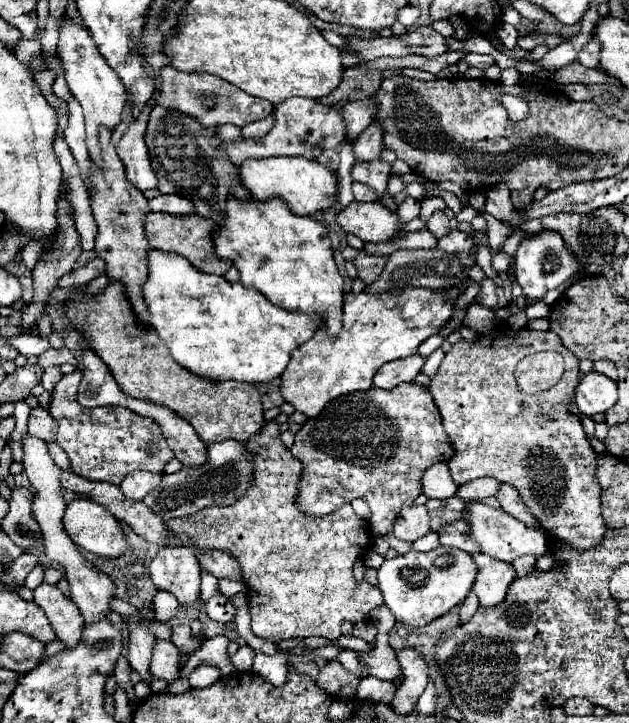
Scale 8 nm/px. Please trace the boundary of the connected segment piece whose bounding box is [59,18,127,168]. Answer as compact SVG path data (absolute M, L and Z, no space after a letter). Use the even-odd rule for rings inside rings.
M69 18L63 20L61 32L59 32L59 56L65 68L65 80L71 90L71 94L77 98L77 102L83 106L85 112L85 132L87 132L87 150L89 158L103 168L101 160L101 146L99 146L99 128L105 126L107 130L115 130L115 126L121 122L121 112L127 104L127 92L119 76L115 76L115 70L99 56L99 50L95 48L95 42L91 40L91 34L87 28L73 24Z

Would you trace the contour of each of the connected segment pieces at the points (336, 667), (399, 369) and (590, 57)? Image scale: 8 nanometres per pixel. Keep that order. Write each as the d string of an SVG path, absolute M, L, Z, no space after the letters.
M329 660L329 662L321 668L321 672L319 672L319 676L315 678L315 682L317 682L323 690L333 692L333 694L337 694L337 696L341 696L341 698L353 698L353 696L355 696L355 690L357 690L357 684L359 684L365 676L369 676L369 672L367 672L365 666L361 666L357 674L351 674L351 672L347 672L337 660Z
M419 354L409 356L407 360L393 360L391 364L383 364L383 368L379 368L379 372L375 374L373 386L391 390L401 382L415 380L415 376L421 372L423 364L425 364L425 358Z
M593 36L593 38L581 48L581 52L577 54L577 60L579 60L583 66L587 66L587 68L597 68L597 66L599 66L599 48L601 48L601 44L599 44L599 40Z

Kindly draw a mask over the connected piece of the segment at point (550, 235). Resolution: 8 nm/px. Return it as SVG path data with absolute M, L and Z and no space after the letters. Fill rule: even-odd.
M543 230L533 238L523 240L515 254L517 284L523 288L523 296L529 300L543 298L549 290L559 288L563 282L567 282L575 272L577 272L577 260L565 248L563 238L551 230Z

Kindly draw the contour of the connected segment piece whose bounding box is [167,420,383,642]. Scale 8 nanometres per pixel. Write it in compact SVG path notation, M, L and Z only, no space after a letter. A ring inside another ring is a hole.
M275 420L267 422L263 430L247 440L247 452L253 462L253 484L249 490L237 498L231 506L209 506L191 516L175 518L167 522L169 544L193 544L197 550L223 550L229 552L241 566L243 582L247 586L249 608L251 608L251 630L255 636L267 638L271 642L303 638L303 636L323 636L327 640L337 640L341 636L341 624L345 620L359 622L369 618L367 614L383 604L379 588L369 586L366 581L355 581L353 566L371 548L369 522L355 514L347 504L325 516L309 516L295 506L295 496L299 492L299 478L303 474L303 464L291 456L291 452L281 442L281 430Z

